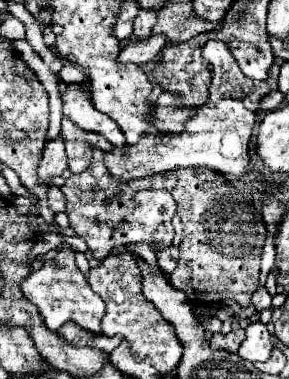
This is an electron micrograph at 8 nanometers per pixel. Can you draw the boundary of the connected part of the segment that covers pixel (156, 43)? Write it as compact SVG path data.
M151 36L147 40L131 40L129 44L125 44L121 48L117 62L119 64L131 62L131 64L137 64L137 66L147 64L149 60L153 60L159 54L159 50L165 44L167 44L167 38L165 36Z

